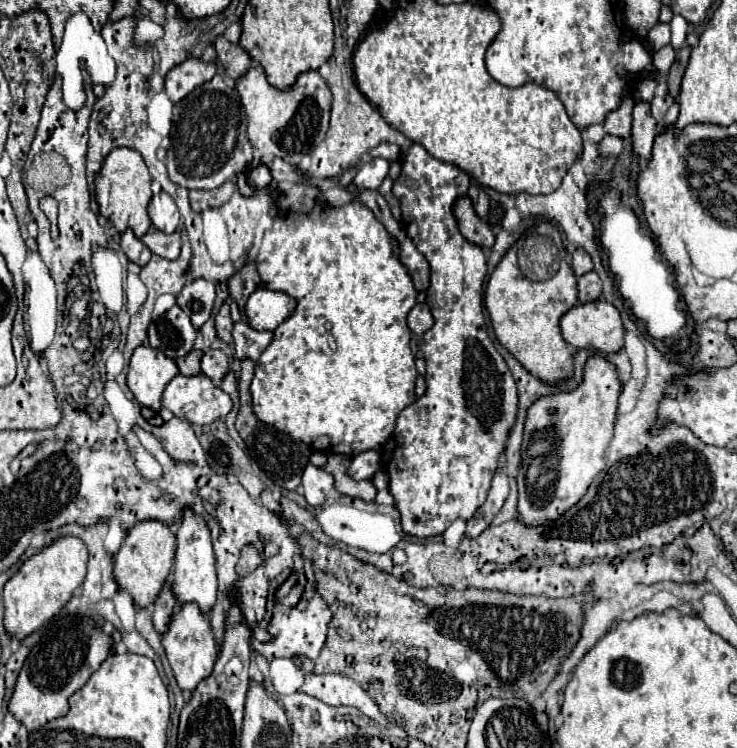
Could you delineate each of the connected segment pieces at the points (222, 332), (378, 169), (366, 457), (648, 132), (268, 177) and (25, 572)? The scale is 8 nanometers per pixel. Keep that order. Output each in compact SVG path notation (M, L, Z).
M224 302L218 316L216 316L216 332L218 332L218 338L224 340L226 344L232 344L232 328L234 328L234 322L230 318L230 306Z
M370 158L366 162L360 164L356 176L354 176L354 184L358 188L368 188L368 190L376 190L382 180L388 176L388 168L390 162L384 158Z
M366 450L352 458L352 466L348 474L354 480L368 480L380 470L380 454L376 450Z
M638 100L634 104L632 112L632 142L634 142L634 152L640 154L642 158L650 158L652 154L652 142L654 136L658 134L658 124L650 114L650 104L644 100Z
M258 164L254 170L248 172L248 184L254 190L266 188L270 182L272 182L272 174L270 174L270 168L266 164Z
M60 536L38 554L30 556L20 570L6 582L2 598L6 606L4 626L8 634L16 634L20 640L40 626L44 626L60 608L72 598L74 590L84 582L88 566L88 550L76 536Z

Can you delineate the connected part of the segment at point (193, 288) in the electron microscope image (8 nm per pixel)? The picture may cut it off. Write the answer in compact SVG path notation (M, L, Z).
M198 278L198 280L188 282L182 288L176 304L190 316L192 324L196 328L200 328L210 318L210 312L214 306L214 296L216 296L214 284L204 278Z

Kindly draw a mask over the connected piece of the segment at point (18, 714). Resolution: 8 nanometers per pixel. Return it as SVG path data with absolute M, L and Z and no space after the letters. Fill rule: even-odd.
M60 614L52 618L18 674L8 710L30 732L44 726L48 720L64 716L68 712L68 698L86 684L90 674L108 658L112 646L112 636L106 634L92 616Z

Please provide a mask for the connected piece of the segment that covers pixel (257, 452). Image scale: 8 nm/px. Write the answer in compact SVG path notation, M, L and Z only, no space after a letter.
M244 360L242 362L242 376L240 376L240 384L238 384L238 390L240 390L240 410L238 410L238 418L236 418L236 430L242 436L242 440L246 442L250 456L258 462L258 466L266 472L266 476L276 486L280 486L284 490L296 490L300 486L300 478L302 478L302 472L304 472L304 468L308 464L308 458L310 458L312 450L310 450L308 444L296 442L288 434L278 432L276 428L256 420L256 416L252 412L252 394L250 394L252 376L254 376L254 362L252 360Z

